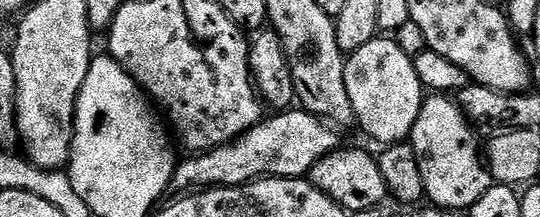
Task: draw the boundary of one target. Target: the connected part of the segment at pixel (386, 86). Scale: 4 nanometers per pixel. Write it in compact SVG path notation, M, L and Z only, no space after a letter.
M378 35L370 43L366 43L366 47L358 47L358 51L347 54L344 70L346 71L346 91L350 95L350 103L354 107L354 115L356 116L355 124L360 125L360 129L369 137L372 141L377 141L377 146L387 147L389 145L399 145L401 143L407 142L412 135L412 128L414 123L418 119L418 115L422 111L426 100L426 90L424 84L418 79L418 71L414 67L412 58L406 55L406 51L402 51L402 47L398 47L398 43L391 36L388 35Z

